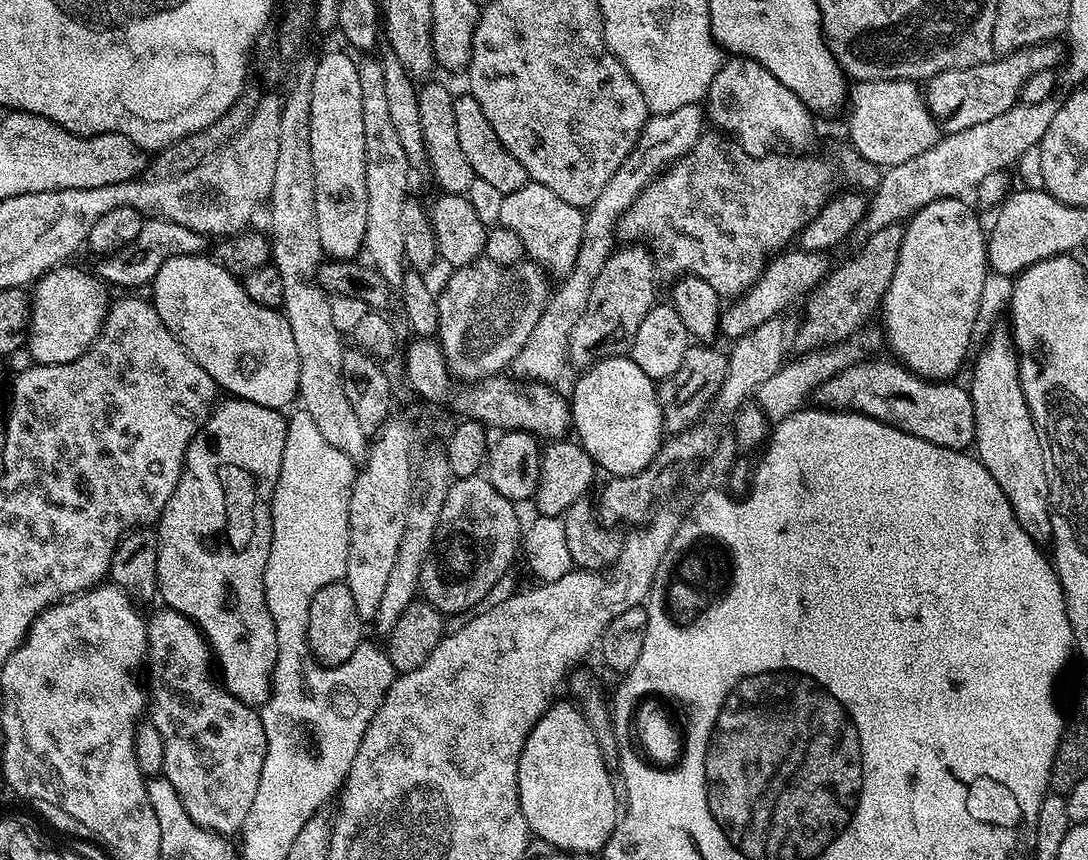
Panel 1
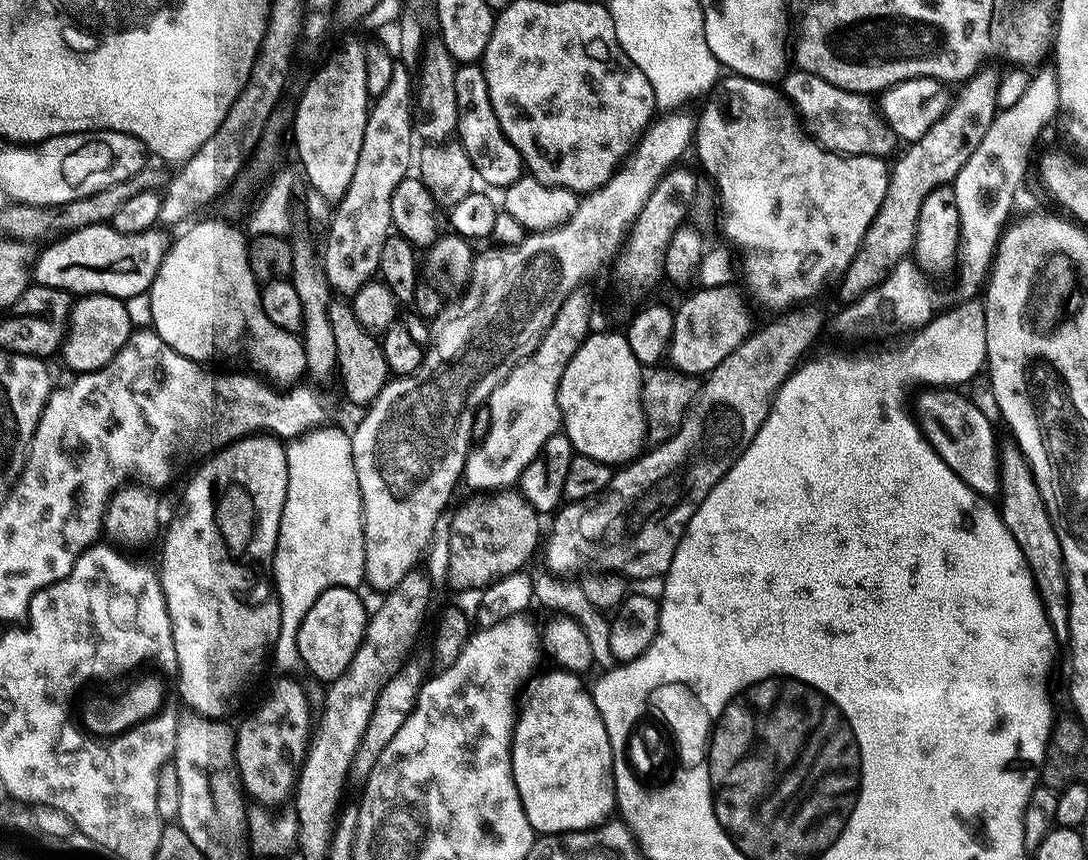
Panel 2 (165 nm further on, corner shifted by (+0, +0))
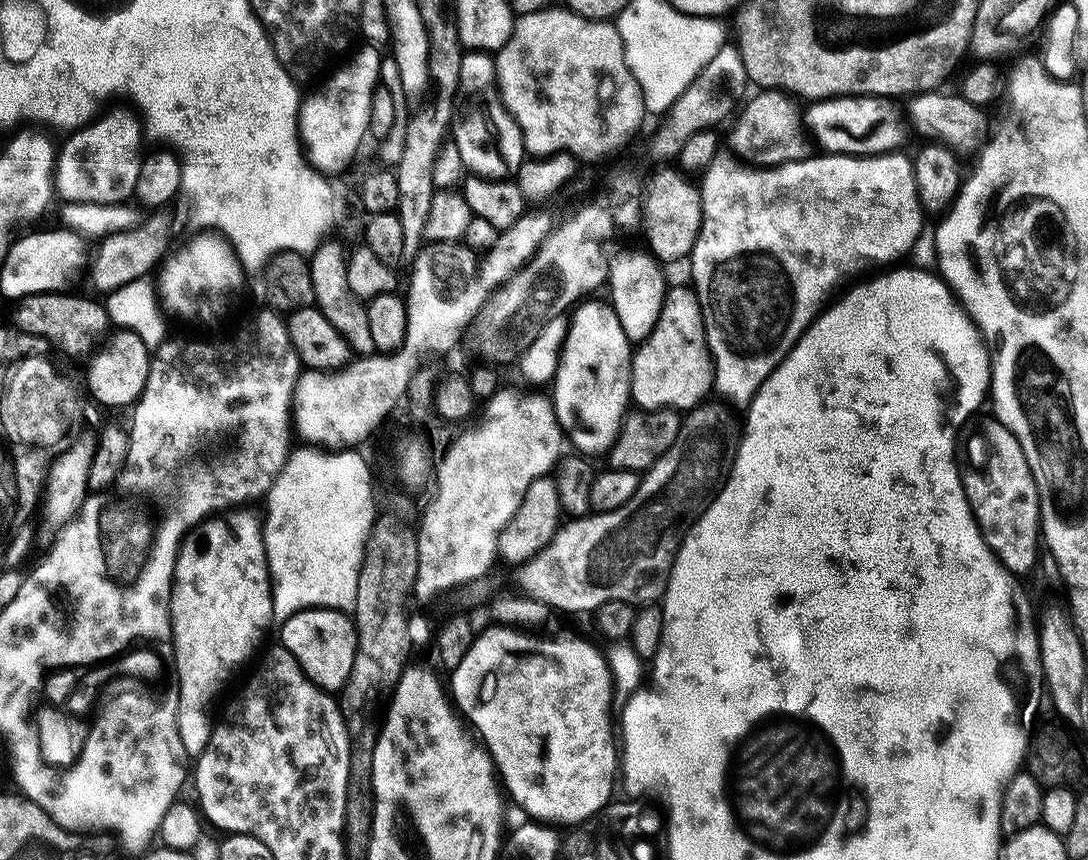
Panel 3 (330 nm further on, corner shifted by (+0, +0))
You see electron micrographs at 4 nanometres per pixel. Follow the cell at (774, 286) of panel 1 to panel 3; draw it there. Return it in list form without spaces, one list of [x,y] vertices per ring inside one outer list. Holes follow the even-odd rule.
[[[688,286],[669,287],[665,291],[662,314],[658,314],[654,330],[635,345],[632,354],[631,399],[640,410],[691,410],[713,388],[712,351],[706,342],[704,319],[695,291]]]

